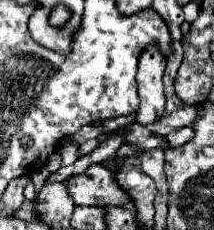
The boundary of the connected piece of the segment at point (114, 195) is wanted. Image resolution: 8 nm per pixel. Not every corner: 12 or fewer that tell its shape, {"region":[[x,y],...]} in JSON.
{"region":[[101,165],[69,177],[75,205],[105,207],[131,201]]}

